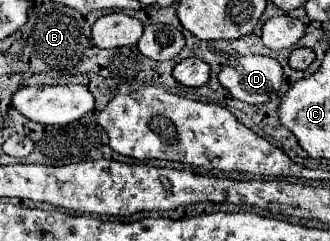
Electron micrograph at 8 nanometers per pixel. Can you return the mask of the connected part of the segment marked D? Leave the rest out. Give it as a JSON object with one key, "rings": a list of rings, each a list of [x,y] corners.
{"rings":[[[245,56],[219,72],[221,86],[237,100],[263,104],[279,94],[283,68],[269,56]]]}

